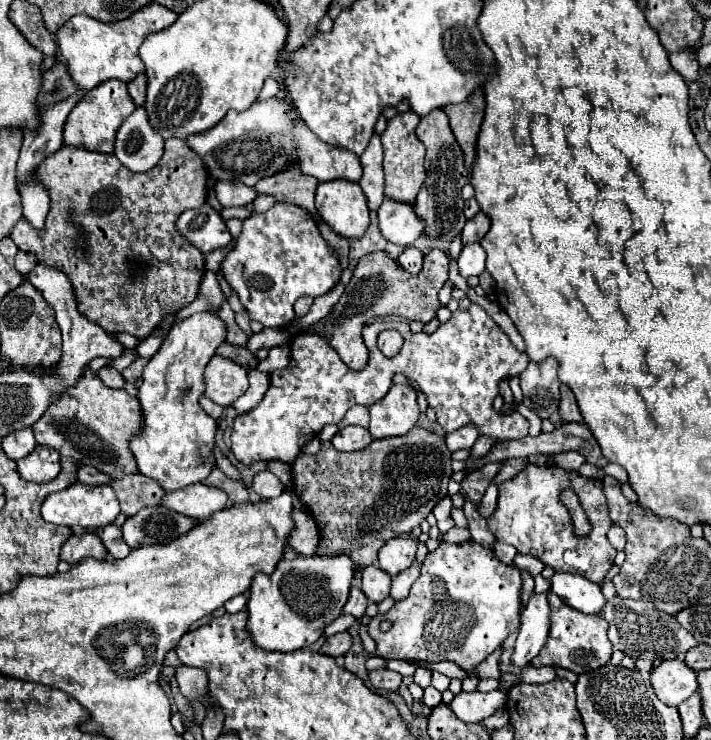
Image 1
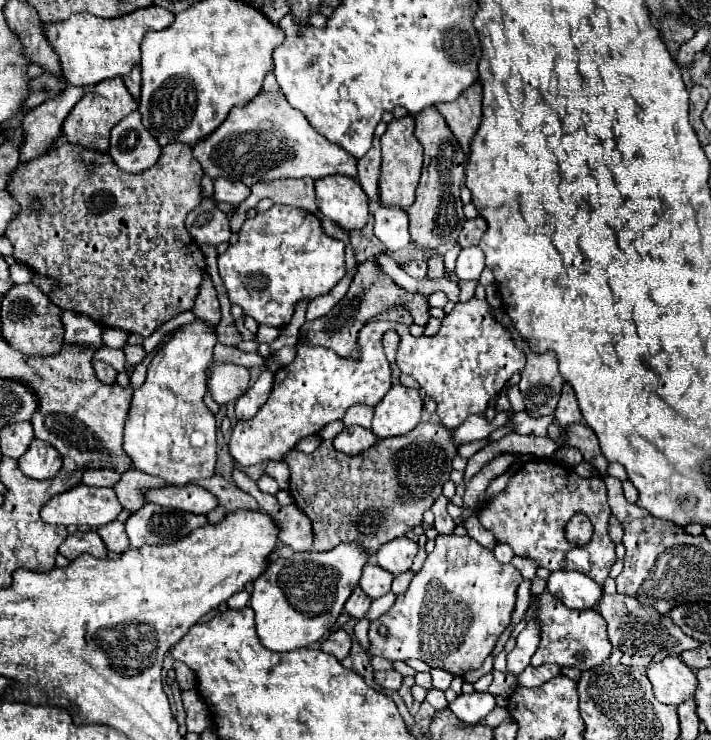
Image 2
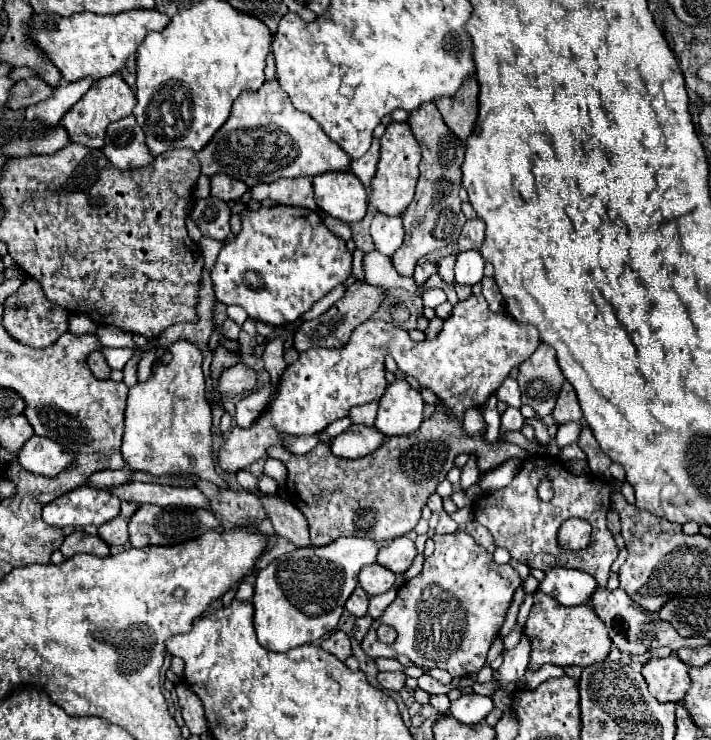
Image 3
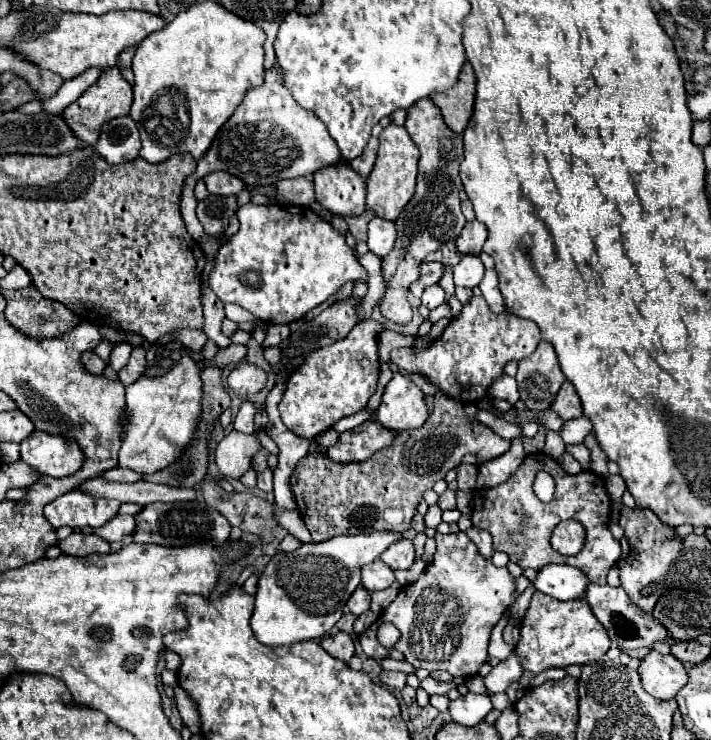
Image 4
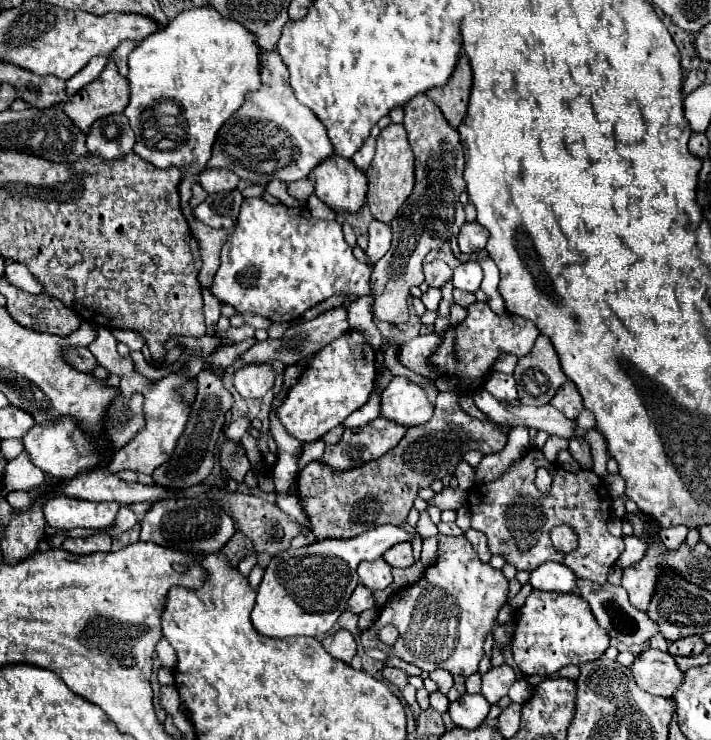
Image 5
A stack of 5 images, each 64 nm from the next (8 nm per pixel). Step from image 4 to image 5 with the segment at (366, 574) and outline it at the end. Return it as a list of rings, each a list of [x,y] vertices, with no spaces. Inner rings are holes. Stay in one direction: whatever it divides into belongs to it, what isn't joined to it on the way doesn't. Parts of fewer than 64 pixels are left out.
[[[384,558],[378,560],[364,560],[358,564],[358,576],[364,586],[370,590],[384,590],[393,583],[392,566],[384,562]]]

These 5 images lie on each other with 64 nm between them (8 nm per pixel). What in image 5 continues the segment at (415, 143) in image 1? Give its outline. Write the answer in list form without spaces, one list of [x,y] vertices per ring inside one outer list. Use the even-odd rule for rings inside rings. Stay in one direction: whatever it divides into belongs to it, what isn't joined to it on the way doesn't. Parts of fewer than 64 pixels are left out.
[[[390,124],[380,132],[380,136],[376,138],[376,154],[370,168],[366,170],[366,176],[368,176],[366,204],[376,220],[388,224],[414,188],[414,154],[410,150],[406,130],[402,124]]]

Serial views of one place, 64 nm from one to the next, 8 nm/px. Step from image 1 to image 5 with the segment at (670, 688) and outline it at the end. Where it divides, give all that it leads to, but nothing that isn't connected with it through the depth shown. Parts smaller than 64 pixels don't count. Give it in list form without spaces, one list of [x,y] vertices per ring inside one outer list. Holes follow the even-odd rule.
[[[646,648],[630,666],[634,682],[638,688],[646,690],[654,696],[672,698],[676,688],[680,686],[684,674],[678,670],[674,656],[662,650]]]

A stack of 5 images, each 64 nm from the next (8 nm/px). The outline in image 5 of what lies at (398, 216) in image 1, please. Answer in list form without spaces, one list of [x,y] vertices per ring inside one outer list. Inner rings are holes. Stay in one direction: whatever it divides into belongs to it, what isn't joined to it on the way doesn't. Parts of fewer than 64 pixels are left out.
[[[374,220],[368,228],[368,234],[370,234],[370,242],[368,242],[368,248],[366,248],[366,258],[370,262],[376,262],[390,250],[392,232],[390,232],[388,224]]]

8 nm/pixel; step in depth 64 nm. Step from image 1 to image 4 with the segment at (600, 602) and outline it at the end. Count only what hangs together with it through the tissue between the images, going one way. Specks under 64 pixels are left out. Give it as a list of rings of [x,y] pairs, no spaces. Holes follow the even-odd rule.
[[[546,564],[546,568],[538,570],[538,576],[532,584],[542,594],[554,596],[558,600],[574,600],[584,596],[588,580],[586,574],[574,566]]]

